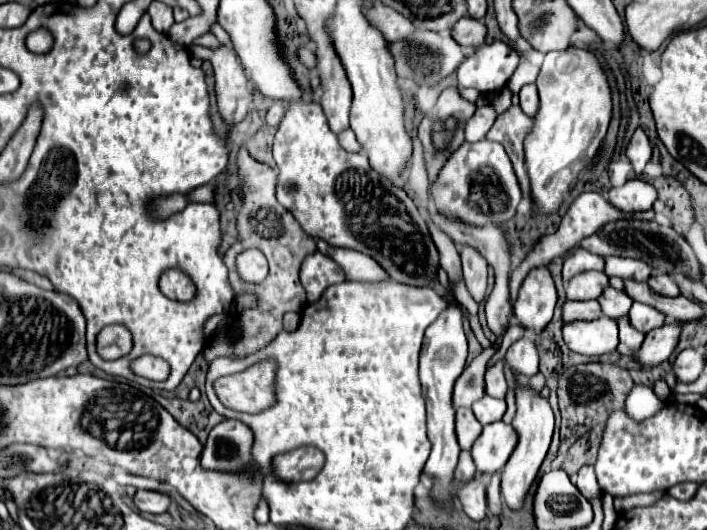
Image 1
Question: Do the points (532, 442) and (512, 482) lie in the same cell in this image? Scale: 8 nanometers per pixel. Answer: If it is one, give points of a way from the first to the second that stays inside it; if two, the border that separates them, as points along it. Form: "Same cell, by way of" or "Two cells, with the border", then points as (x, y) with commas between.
Same cell, by way of (525, 464)

